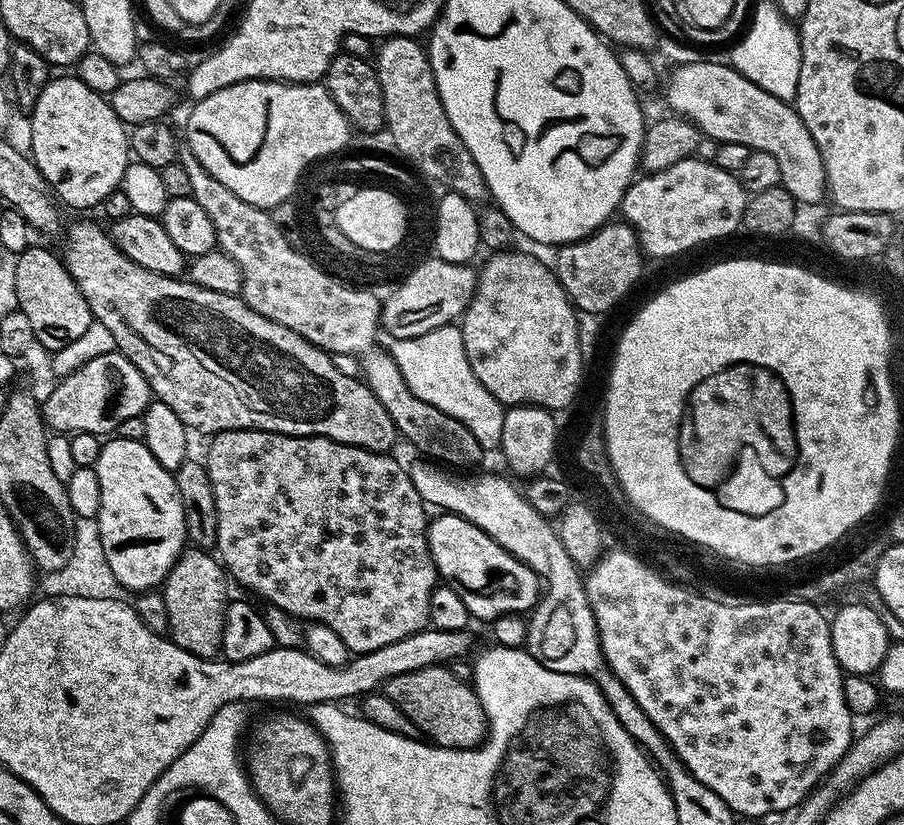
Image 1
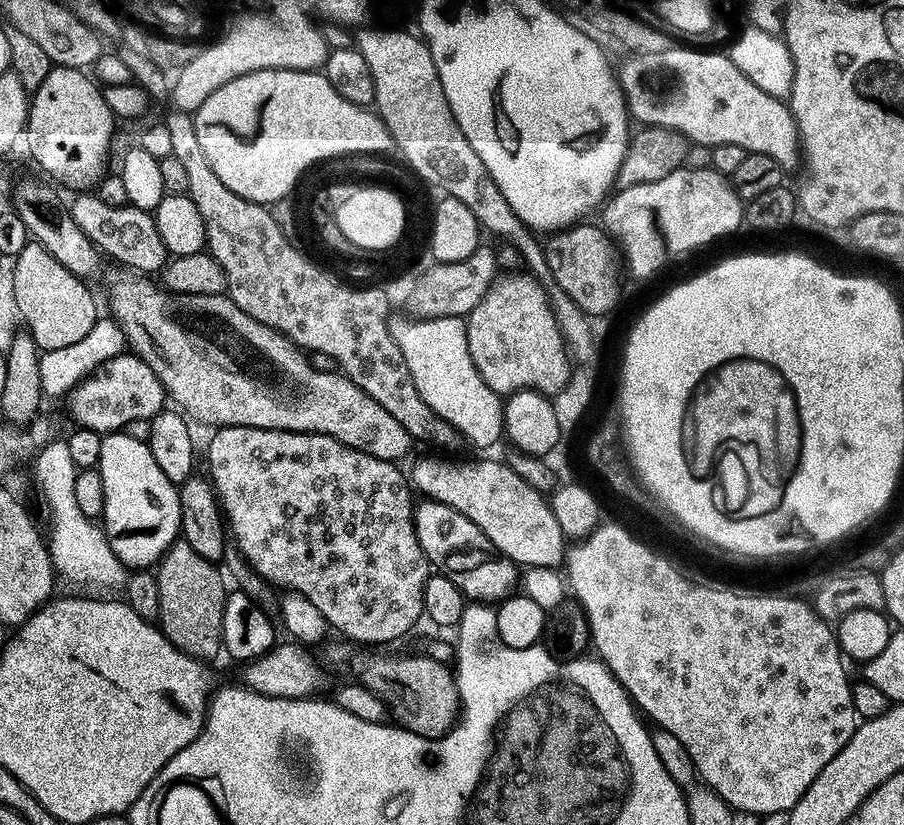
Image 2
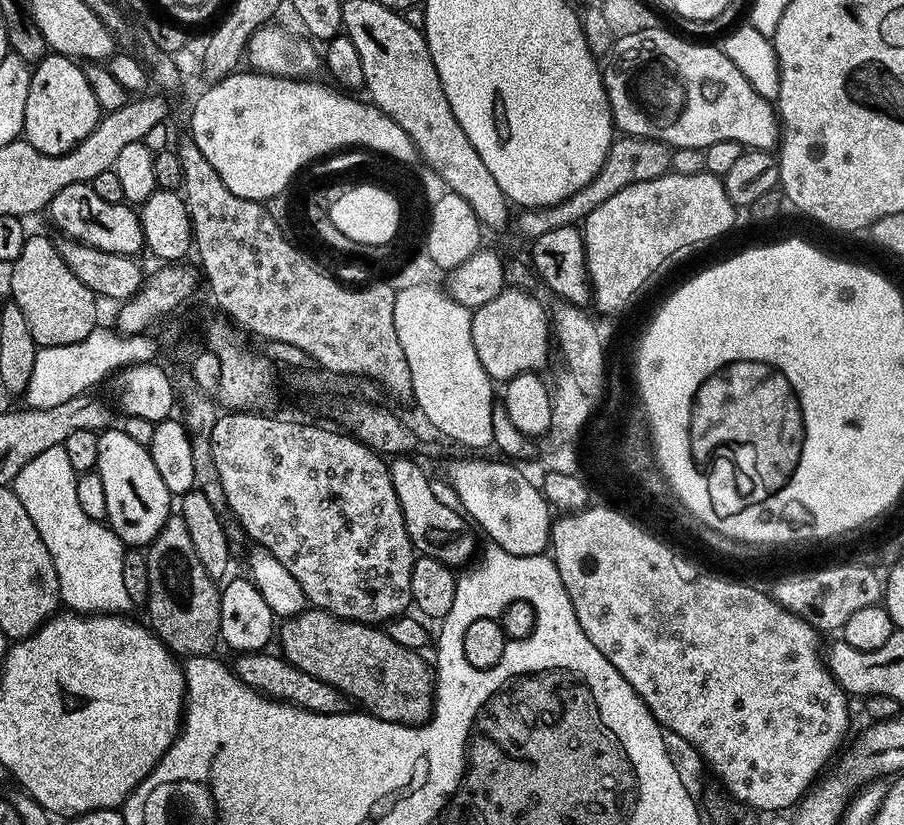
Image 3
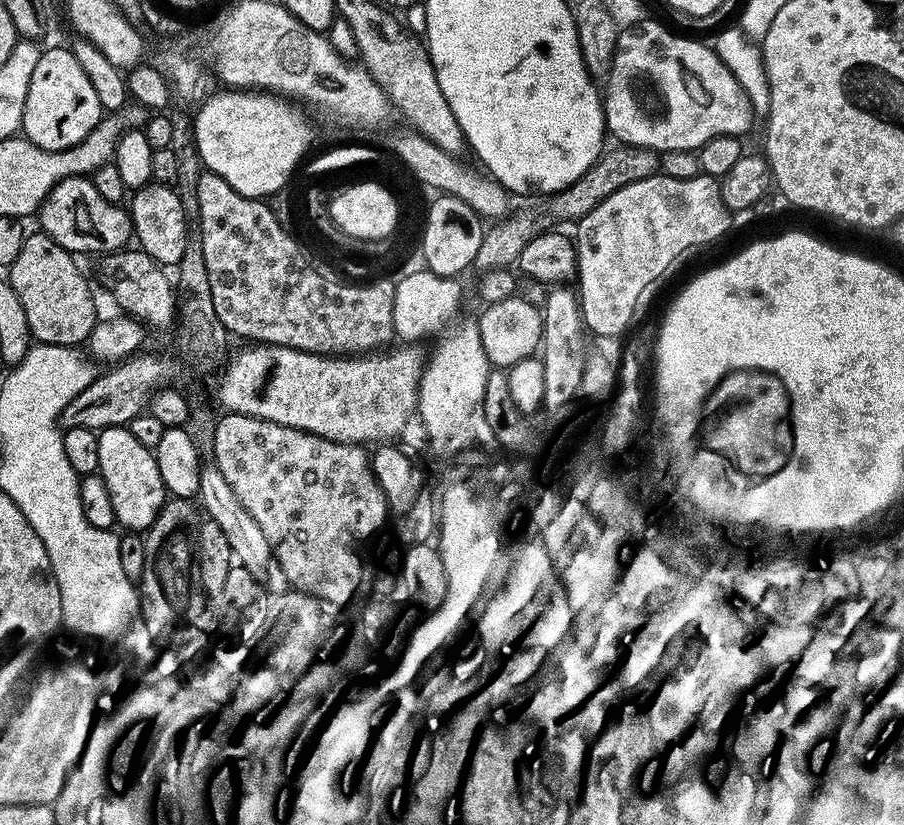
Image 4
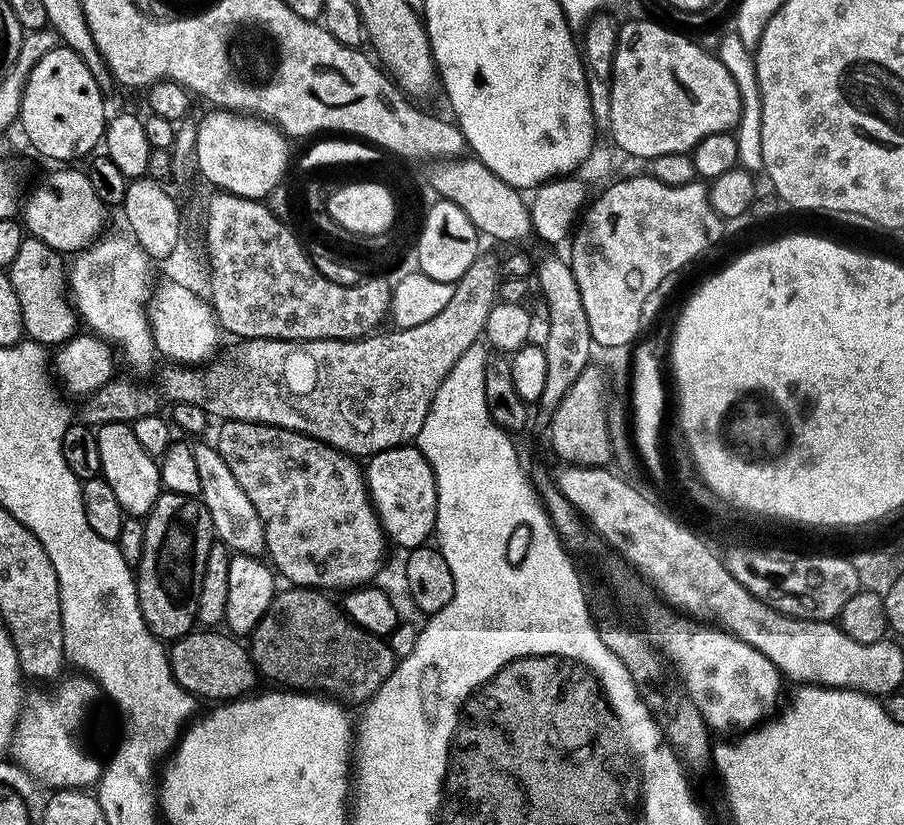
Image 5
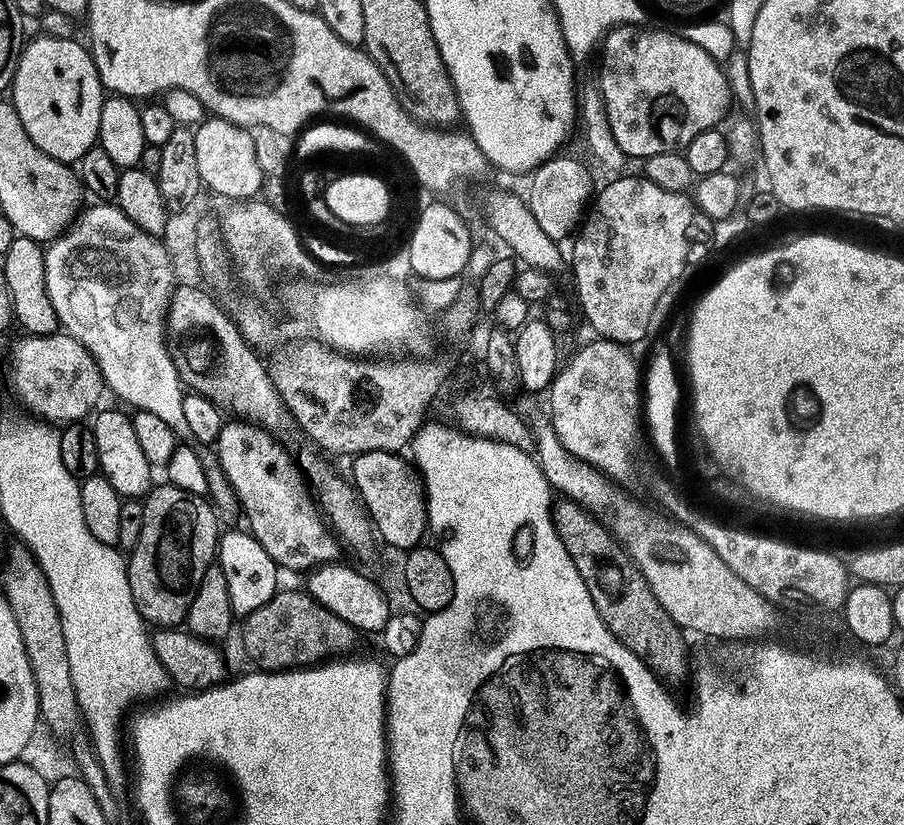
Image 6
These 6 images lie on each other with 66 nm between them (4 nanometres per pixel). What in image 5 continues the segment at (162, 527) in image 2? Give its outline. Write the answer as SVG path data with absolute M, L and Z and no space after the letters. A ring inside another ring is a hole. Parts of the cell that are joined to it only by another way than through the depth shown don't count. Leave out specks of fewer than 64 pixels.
M106 424L99 429L97 435L99 457L101 458L101 468L99 475L106 478L110 491L114 493L114 502L118 502L118 510L121 517L138 519L145 521L152 512L152 508L156 505L156 501L162 495L160 479L158 478L158 470L156 469L156 461L153 453L142 450L142 446L138 446L138 441L134 439L134 434L130 434L127 424Z

